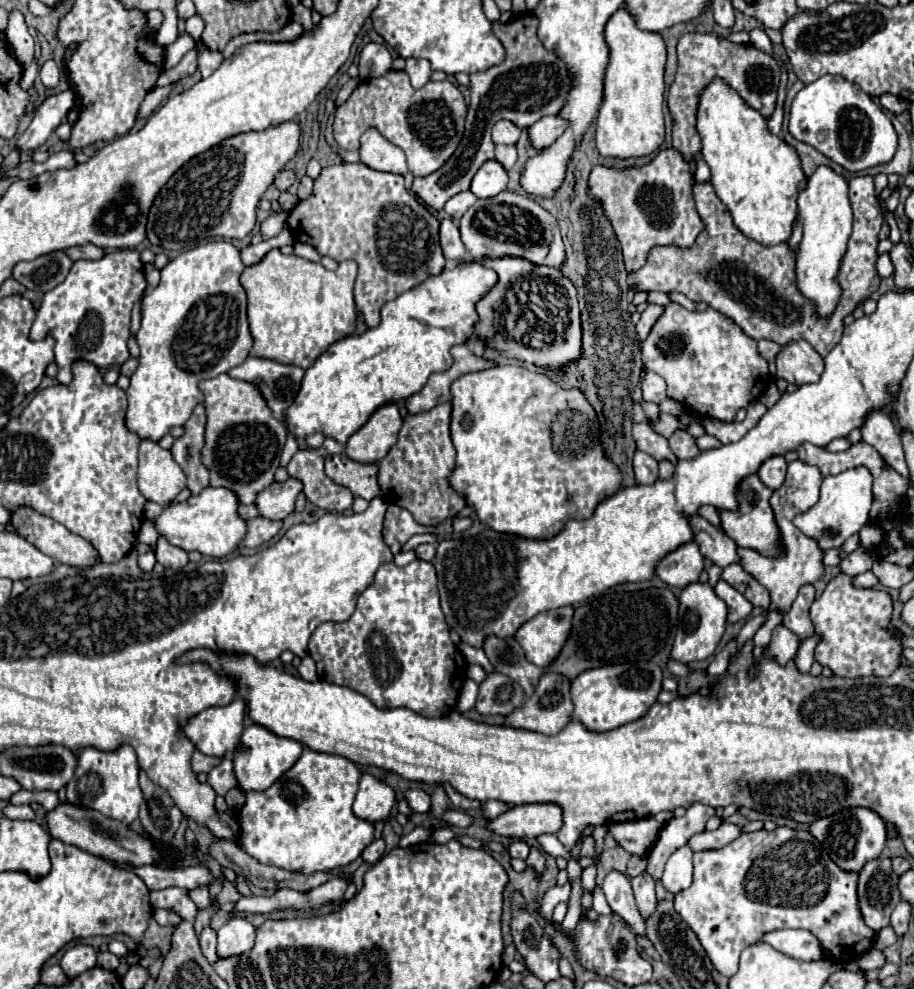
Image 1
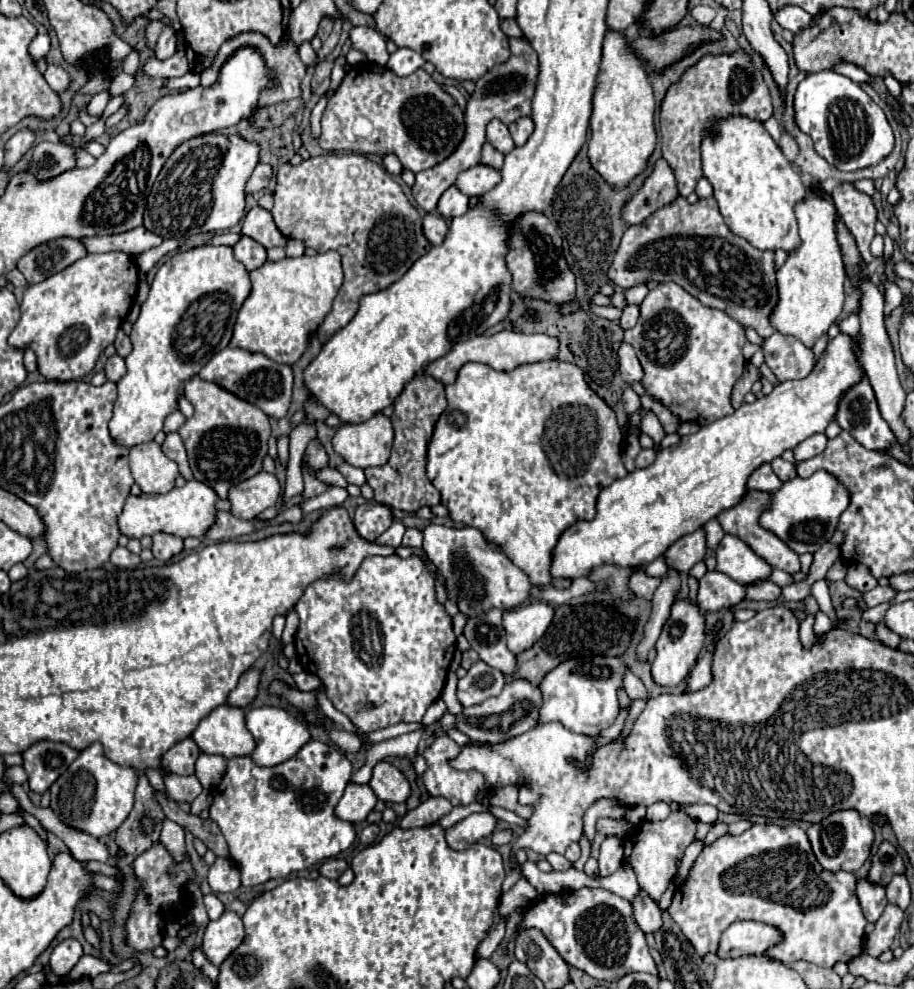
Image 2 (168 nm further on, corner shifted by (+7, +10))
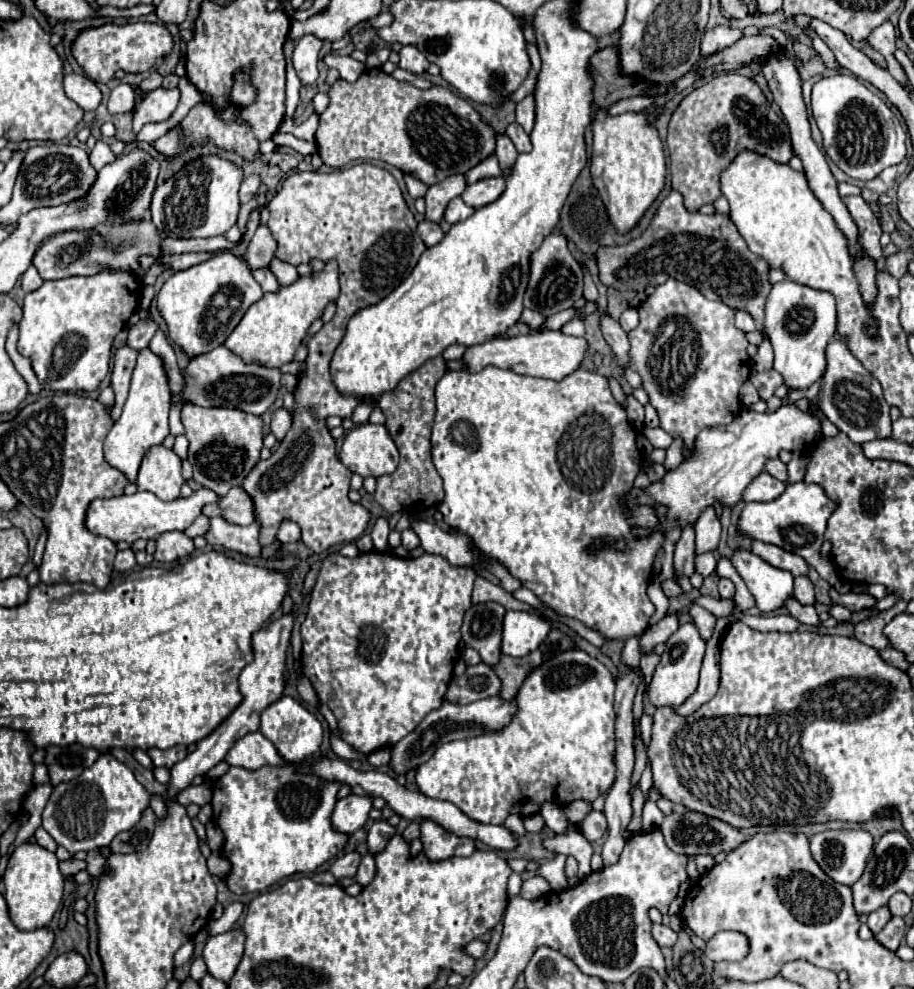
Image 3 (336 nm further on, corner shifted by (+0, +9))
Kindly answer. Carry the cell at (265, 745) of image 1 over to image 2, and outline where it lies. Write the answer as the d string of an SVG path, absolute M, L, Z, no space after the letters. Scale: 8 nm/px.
M260 706L260 708L250 708L246 712L246 728L252 732L256 738L256 750L252 754L252 760L258 766L276 766L292 758L308 740L310 740L310 730L304 720L298 716L276 708L276 706Z

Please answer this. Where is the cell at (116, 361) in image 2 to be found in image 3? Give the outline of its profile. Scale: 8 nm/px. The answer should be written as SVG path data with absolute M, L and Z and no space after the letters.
M121 347L115 353L113 359L113 373L111 373L111 387L115 391L115 411L113 411L113 421L119 419L123 403L127 399L127 391L129 391L129 381L131 381L131 373L137 361L137 351L133 351L131 347Z

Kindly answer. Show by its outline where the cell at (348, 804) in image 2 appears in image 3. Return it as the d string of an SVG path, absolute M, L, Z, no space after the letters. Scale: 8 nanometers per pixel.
M347 795L343 799L337 801L331 823L337 831L341 833L355 833L357 829L361 829L367 819L369 819L369 811L371 811L373 803L371 797L367 795Z

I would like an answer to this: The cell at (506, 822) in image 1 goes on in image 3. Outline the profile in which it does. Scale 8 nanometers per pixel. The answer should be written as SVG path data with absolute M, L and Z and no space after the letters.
M429 819L421 821L421 841L423 841L423 853L431 861L449 859L453 855L469 857L475 851L475 839L459 837Z

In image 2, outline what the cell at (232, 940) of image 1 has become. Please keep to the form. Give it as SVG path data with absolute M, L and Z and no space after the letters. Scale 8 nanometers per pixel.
M226 910L218 920L208 922L202 952L214 966L220 966L228 958L228 954L242 944L242 940L244 940L242 918L236 912Z

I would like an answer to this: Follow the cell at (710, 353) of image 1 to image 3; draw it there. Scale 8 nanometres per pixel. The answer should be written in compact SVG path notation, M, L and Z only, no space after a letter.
M669 279L639 305L641 323L629 333L631 363L657 409L661 429L683 437L683 453L693 449L701 429L727 425L741 411L739 389L749 379L747 337L735 327L735 311L721 301L705 299L695 287Z

